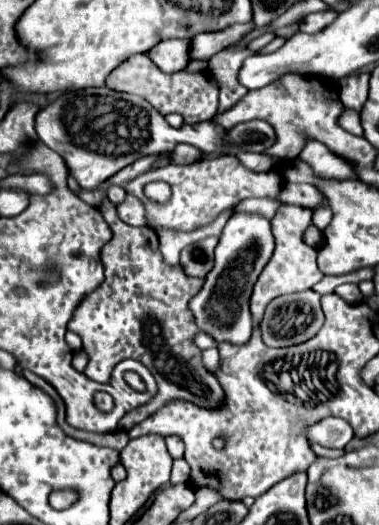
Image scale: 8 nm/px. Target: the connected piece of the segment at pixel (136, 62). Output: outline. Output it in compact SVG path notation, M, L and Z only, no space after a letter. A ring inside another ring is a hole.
M143 54L131 56L125 62L125 66L115 68L107 78L107 86L111 90L117 90L117 92L129 92L129 94L143 96L147 102L151 102L153 108L159 110L161 116L181 114L187 124L195 122L195 118L199 118L199 114L203 114L203 122L211 120L217 114L219 82L211 74L207 74L207 72L165 74ZM209 78L211 78L211 82L209 82Z

